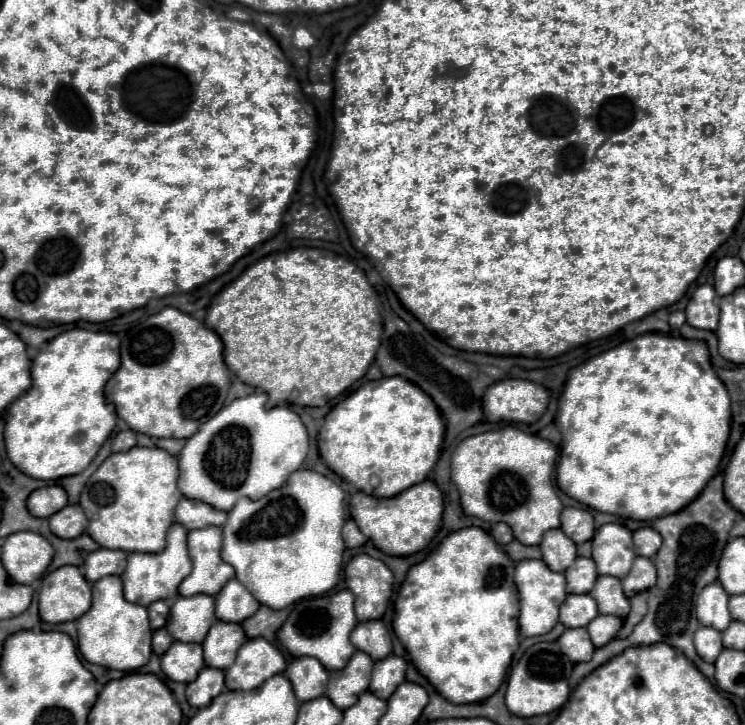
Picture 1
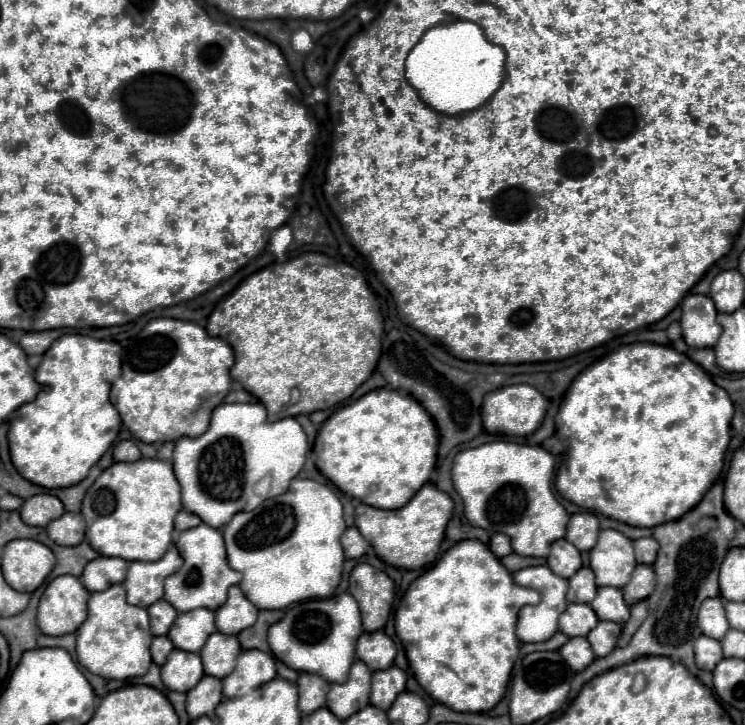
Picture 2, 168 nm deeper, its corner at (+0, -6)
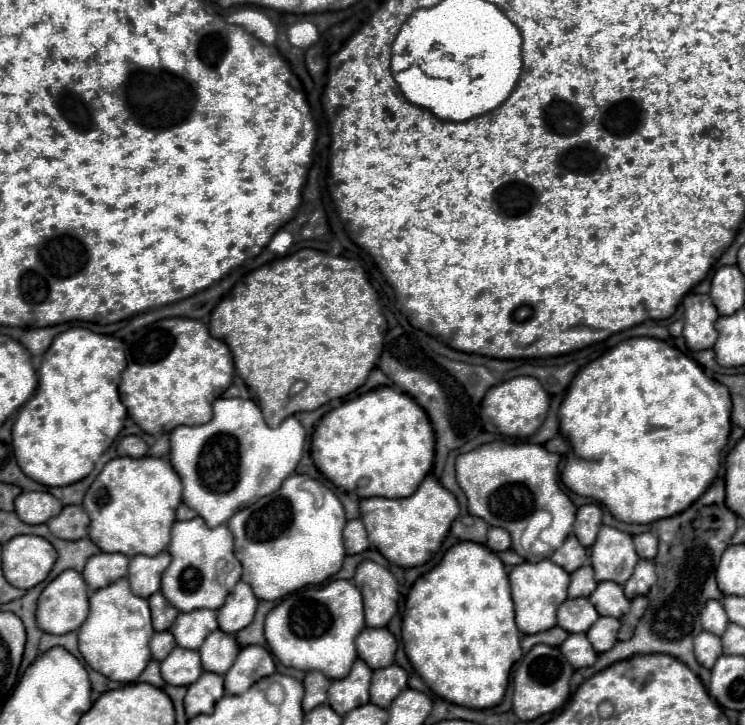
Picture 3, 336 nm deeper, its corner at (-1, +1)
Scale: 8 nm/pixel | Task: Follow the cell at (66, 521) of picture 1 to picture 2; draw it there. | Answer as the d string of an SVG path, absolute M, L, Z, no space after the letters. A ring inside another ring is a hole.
M65 513L63 517L51 521L47 525L47 535L57 545L79 545L85 539L85 521L81 513Z

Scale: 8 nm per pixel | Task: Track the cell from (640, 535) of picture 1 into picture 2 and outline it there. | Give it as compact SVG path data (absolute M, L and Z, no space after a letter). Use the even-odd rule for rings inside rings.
M643 537L633 541L635 547L635 557L637 563L645 563L645 565L653 565L657 559L657 551L659 551L659 543L653 537Z

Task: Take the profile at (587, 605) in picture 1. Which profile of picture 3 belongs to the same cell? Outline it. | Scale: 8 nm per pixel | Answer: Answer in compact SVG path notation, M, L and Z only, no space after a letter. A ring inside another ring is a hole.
M568 598L558 608L558 626L566 632L586 632L600 614L588 598Z

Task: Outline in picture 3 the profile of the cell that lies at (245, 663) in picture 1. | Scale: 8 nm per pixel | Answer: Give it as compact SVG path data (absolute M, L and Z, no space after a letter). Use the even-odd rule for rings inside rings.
M244 646L232 668L224 674L224 688L230 694L242 694L248 690L248 686L272 674L274 670L274 660L266 648Z

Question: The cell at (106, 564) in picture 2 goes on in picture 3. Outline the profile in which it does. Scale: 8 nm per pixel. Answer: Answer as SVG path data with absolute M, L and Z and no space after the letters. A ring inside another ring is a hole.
M100 552L92 558L88 558L82 576L90 590L100 590L100 588L116 582L118 578L124 578L128 574L128 562L130 560L124 554Z

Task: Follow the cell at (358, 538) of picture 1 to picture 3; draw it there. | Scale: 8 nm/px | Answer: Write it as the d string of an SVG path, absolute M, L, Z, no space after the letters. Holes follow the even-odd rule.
M350 520L344 528L344 546L348 554L358 554L368 548L368 536L360 520Z

